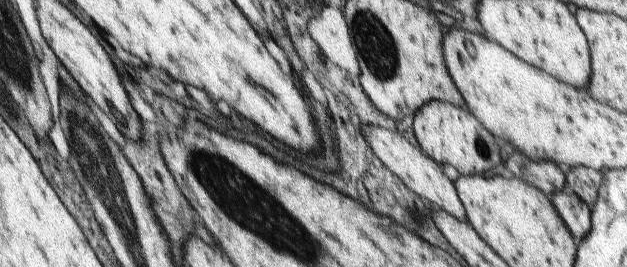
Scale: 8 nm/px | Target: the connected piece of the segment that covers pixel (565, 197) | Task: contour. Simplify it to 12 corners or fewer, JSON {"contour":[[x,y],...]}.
{"contour":[[574,192],[550,201],[580,243],[591,230],[591,209]]}

